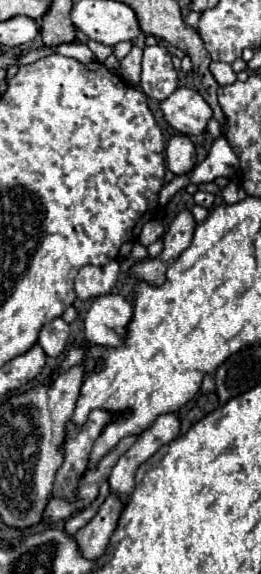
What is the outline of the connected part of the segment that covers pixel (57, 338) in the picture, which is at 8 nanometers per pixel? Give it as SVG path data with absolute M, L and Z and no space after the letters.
M55 318L53 322L45 324L39 334L39 344L43 346L47 356L59 356L69 342L69 324L63 318Z

